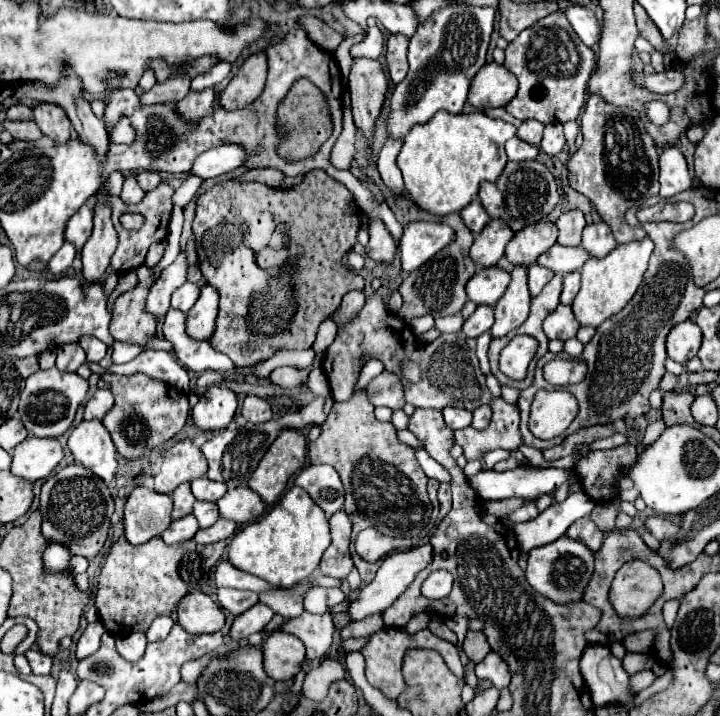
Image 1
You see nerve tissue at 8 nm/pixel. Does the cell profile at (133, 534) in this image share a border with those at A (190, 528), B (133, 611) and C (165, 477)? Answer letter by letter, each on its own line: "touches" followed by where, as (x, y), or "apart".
A: touches (166, 528)
B: touches (141, 543)
C: touches (160, 492)

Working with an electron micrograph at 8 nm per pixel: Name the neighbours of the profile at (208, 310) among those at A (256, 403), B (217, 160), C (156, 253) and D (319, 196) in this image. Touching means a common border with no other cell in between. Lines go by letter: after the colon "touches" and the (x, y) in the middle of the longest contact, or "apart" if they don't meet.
A: apart
B: apart
C: apart
D: touches (214, 327)

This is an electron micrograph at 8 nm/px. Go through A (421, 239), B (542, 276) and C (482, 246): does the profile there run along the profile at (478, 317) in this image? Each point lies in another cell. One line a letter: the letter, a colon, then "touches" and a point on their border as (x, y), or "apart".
A: apart
B: apart
C: apart

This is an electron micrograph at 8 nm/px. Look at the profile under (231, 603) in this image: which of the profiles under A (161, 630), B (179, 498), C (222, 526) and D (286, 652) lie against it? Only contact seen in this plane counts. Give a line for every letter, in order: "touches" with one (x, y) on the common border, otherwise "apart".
A: apart
B: apart
C: apart
D: apart

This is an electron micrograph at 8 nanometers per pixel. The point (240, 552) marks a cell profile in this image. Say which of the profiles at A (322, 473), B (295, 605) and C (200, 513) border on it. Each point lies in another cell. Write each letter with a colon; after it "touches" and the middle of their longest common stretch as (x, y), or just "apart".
A: touches (312, 499)
B: touches (287, 588)
C: apart

